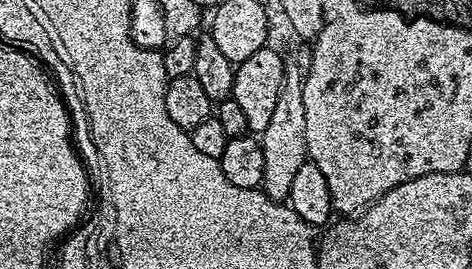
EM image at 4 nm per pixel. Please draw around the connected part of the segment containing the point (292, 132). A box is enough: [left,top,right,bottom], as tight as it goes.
[259,60,308,202]

